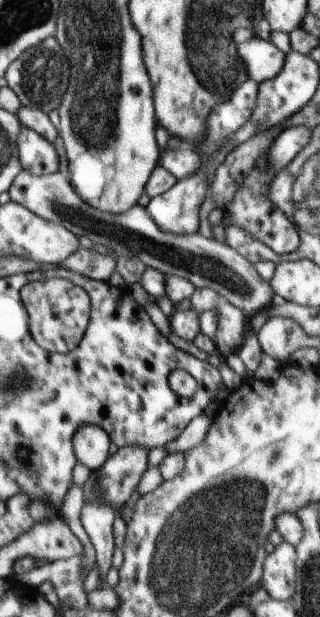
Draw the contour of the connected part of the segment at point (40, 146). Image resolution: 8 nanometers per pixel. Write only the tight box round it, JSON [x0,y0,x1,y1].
[17,126,60,175]

